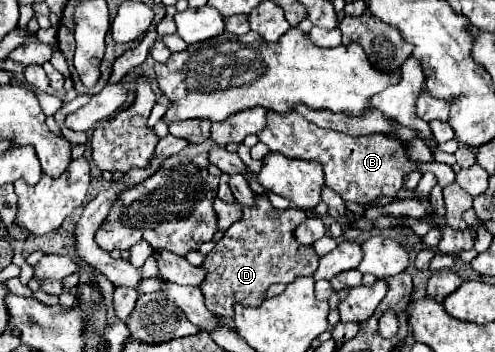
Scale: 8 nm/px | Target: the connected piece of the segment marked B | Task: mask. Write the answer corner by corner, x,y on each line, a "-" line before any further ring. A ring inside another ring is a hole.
267,113
267,127
257,135
271,151
283,153
289,159
307,159
319,161
325,171
325,183
343,201
353,201
359,205
369,205
377,197
393,197
403,187
403,177
411,171
431,171
435,173
437,183
447,187
455,181
455,173
449,165
443,163
413,163
409,161
401,141
387,135
363,135
351,137
331,129
321,129
303,119
299,113

